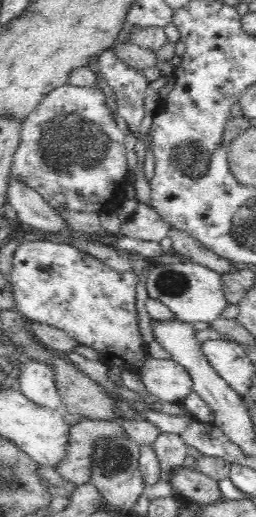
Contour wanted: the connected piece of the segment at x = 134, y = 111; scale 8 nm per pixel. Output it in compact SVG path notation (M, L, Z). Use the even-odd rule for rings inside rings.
M107 48L99 56L99 64L101 64L101 74L113 88L119 118L123 118L123 122L131 132L137 130L139 122L143 120L145 92L151 82L145 78L143 70L123 62L113 48Z

